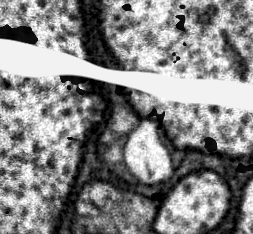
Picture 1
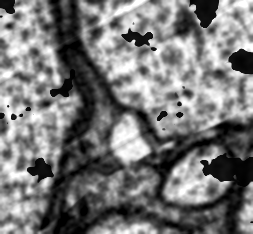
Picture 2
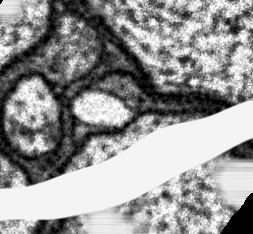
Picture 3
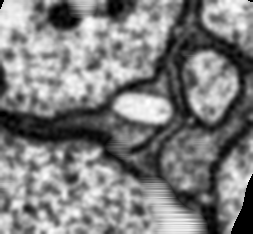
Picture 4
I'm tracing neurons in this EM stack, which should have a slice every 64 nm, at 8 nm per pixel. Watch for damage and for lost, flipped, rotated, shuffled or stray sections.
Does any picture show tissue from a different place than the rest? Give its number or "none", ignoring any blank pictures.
none

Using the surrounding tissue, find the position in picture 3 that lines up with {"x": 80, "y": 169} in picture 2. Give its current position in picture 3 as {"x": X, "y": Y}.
{"x": 105, "y": 52}

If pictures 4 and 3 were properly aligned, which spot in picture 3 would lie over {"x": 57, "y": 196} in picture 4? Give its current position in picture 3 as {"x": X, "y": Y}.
{"x": 206, "y": 41}

